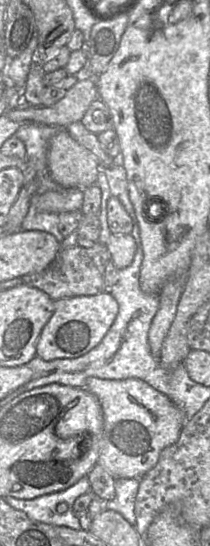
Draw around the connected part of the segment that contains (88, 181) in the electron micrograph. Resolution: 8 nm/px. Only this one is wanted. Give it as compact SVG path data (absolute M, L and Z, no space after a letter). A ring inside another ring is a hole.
M60 129L49 140L47 161L52 180L64 188L85 189L96 184L101 169L94 154L78 143L66 129Z

